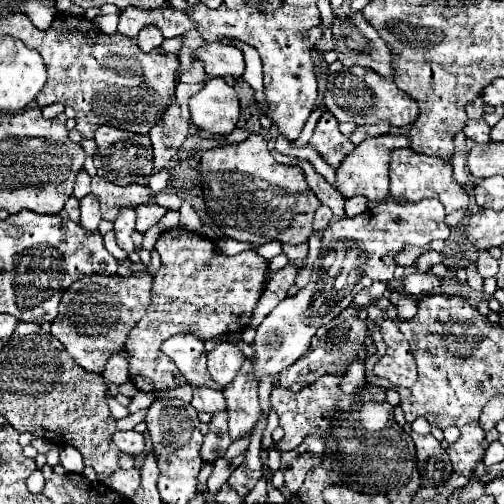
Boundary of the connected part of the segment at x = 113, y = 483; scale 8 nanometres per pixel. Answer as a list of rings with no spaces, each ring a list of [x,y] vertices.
[[[132,467],[128,471],[118,469],[108,477],[108,483],[106,483],[108,489],[114,489],[126,497],[132,497],[132,493],[136,491],[136,485],[140,485],[140,469],[138,467]]]

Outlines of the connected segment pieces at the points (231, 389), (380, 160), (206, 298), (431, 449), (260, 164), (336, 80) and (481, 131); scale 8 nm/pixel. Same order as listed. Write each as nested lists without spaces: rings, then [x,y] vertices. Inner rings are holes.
[[[246,361],[244,369],[240,369],[240,373],[236,375],[236,381],[226,385],[224,389],[224,399],[228,407],[228,431],[232,441],[244,437],[260,415],[258,385],[252,385],[252,381],[248,381],[250,369],[250,361]]]
[[[380,135],[380,137],[364,139],[338,165],[334,187],[346,197],[362,195],[368,201],[384,201],[388,197],[388,187],[390,187],[388,185],[388,157],[390,157],[390,151],[398,149],[398,147],[408,147],[408,145],[410,145],[410,141],[404,135]]]
[[[186,229],[164,231],[156,241],[156,251],[162,257],[162,267],[152,283],[150,307],[126,339],[130,379],[140,391],[160,391],[186,383],[174,361],[160,349],[168,337],[192,333],[200,341],[208,341],[218,335],[242,333],[250,325],[268,275],[268,259],[256,251],[222,255],[212,239]]]
[[[410,433],[416,443],[416,459],[418,459],[418,471],[422,477],[424,487],[440,487],[448,481],[452,475],[452,463],[442,449],[440,441],[432,435],[418,435]]]
[[[250,135],[242,143],[216,147],[202,151],[200,159],[200,173],[202,173],[202,189],[204,189],[204,203],[206,211],[214,225],[222,231],[224,237],[236,241],[250,241],[250,243],[268,243],[268,241],[282,241],[282,243],[304,243],[312,233],[314,209],[318,205],[318,197],[308,189],[304,171],[300,167],[280,165],[274,161],[266,141],[262,135]]]
[[[356,65],[344,67],[342,71],[328,75],[324,103],[326,109],[338,121],[350,121],[356,125],[368,125],[386,119],[394,127],[404,127],[404,125],[412,125],[418,117],[418,105],[404,91],[400,91],[394,81],[380,77],[372,69],[364,69]]]
[[[468,121],[464,127],[464,133],[468,139],[474,139],[476,143],[490,141],[490,127],[484,121]]]

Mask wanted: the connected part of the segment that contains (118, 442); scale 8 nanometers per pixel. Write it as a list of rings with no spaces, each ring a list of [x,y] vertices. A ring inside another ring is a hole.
[[[116,431],[112,435],[112,441],[124,453],[130,453],[130,455],[144,453],[144,437],[136,431]]]

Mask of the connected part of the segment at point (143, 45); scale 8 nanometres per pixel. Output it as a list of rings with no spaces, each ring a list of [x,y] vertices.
[[[146,25],[146,27],[142,27],[142,31],[138,33],[138,45],[140,45],[140,49],[144,49],[144,51],[152,51],[152,49],[158,49],[160,45],[162,45],[162,41],[164,41],[164,35],[162,35],[162,31],[156,27],[156,25]]]

